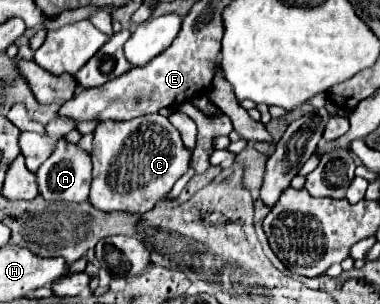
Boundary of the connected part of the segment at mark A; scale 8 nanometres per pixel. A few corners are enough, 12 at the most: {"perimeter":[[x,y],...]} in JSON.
{"perimeter":[[60,140],[36,172],[46,202],[84,202],[90,154]]}

